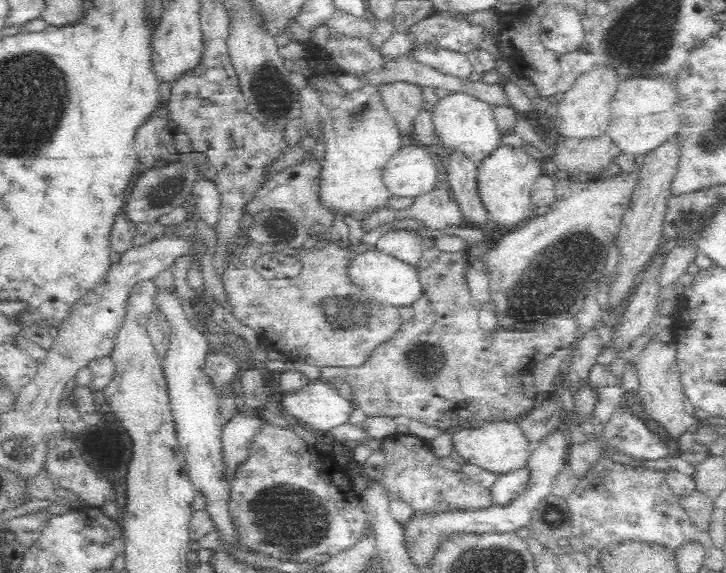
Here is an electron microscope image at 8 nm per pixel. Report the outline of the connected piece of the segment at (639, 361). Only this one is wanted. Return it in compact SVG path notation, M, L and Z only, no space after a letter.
M651 336L644 349L635 357L639 376L639 394L642 397L642 412L648 412L668 432L671 438L678 438L686 432L688 426L701 426L703 423L695 416L684 411L685 393L681 381L681 372L677 363L677 346L673 342L660 341Z

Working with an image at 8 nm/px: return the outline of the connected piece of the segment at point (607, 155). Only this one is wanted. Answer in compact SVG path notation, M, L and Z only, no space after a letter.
M608 134L578 139L575 137L561 137L560 144L554 147L555 156L553 162L560 168L562 175L570 177L579 176L580 170L600 170L607 168L615 160L624 154L624 151L614 144Z

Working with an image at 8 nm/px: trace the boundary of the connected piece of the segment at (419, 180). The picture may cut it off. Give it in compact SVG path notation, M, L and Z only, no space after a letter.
M406 145L384 165L382 182L393 196L418 196L430 192L440 180L440 168L426 149Z

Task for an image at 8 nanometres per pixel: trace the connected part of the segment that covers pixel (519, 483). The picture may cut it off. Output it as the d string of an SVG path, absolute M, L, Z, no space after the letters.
M526 468L500 475L489 489L491 505L496 508L504 508L510 505L524 491L528 478Z

